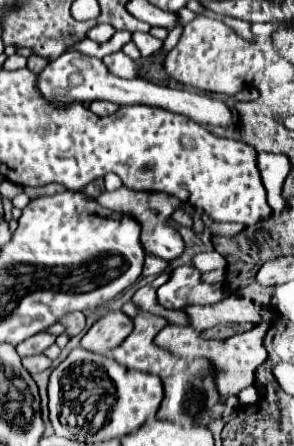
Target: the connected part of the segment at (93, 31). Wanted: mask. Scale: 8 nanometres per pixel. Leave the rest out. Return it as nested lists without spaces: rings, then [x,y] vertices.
[[[96,24],[94,28],[90,28],[90,30],[86,32],[86,38],[94,40],[94,42],[108,42],[114,32],[116,32],[116,30],[110,28],[110,24]]]

